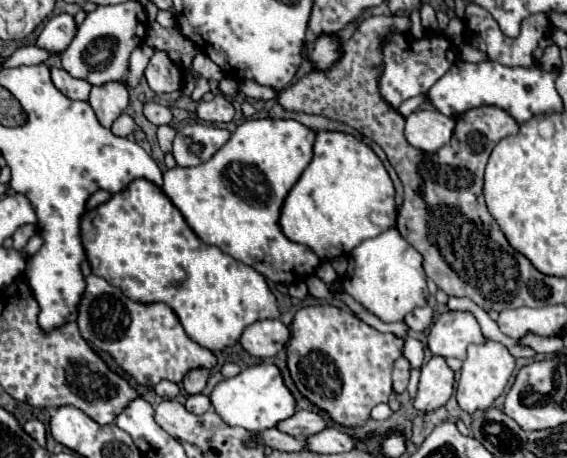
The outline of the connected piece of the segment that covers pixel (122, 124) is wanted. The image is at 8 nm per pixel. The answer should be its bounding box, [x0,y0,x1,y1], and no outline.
[112,113,136,137]

